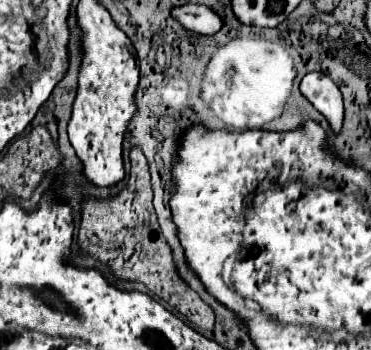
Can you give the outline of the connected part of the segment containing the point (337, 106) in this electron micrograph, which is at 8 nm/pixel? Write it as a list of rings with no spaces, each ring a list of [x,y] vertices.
[[[309,72],[301,80],[301,92],[329,120],[333,132],[339,132],[343,122],[343,98],[337,84],[325,72]]]

